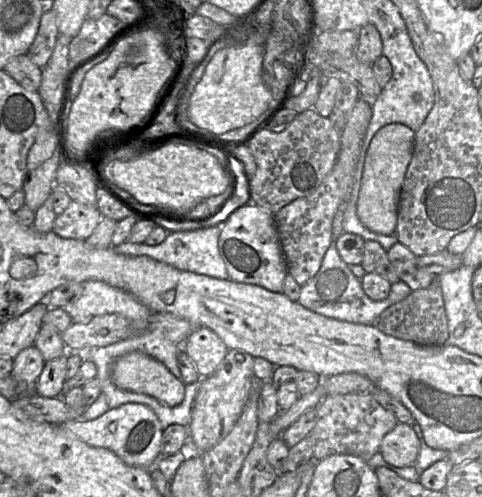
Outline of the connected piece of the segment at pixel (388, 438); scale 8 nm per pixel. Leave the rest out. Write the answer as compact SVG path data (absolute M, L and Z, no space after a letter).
M397 422L383 437L379 453L388 464L403 468L415 465L419 450L420 443L411 426Z

